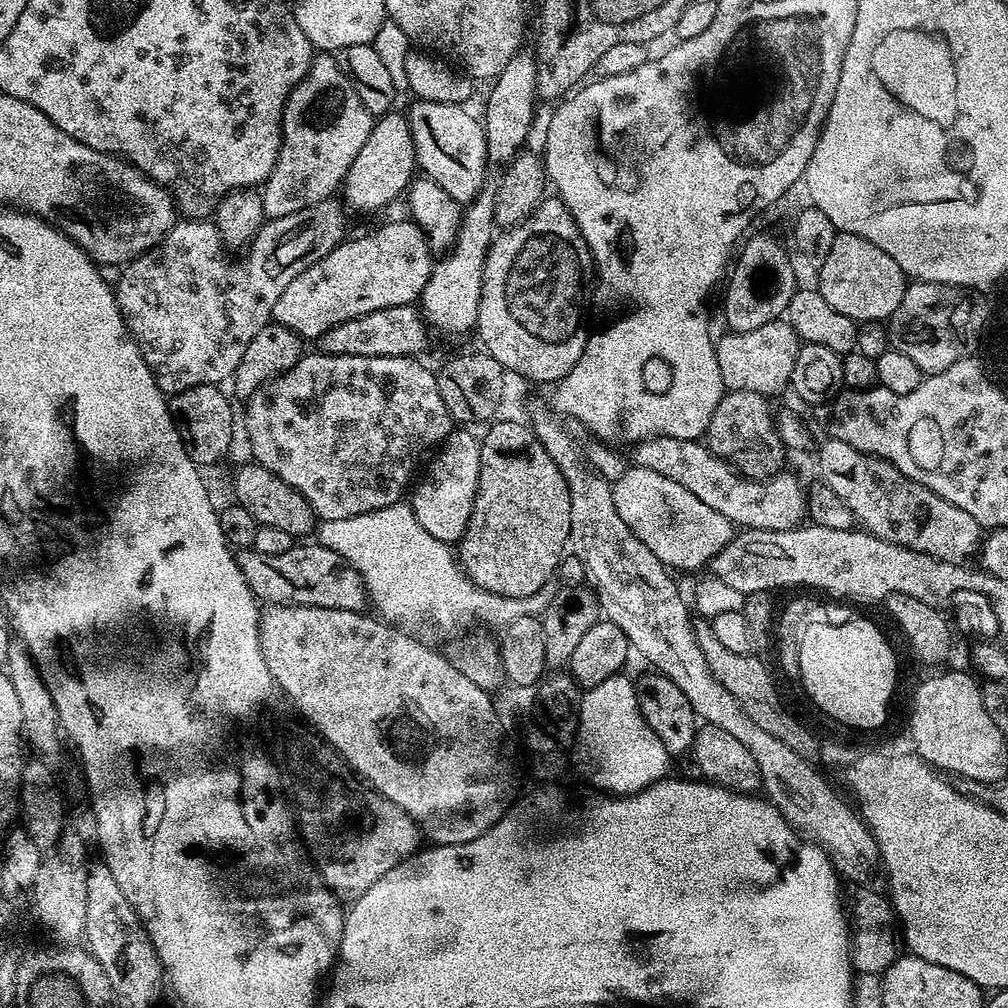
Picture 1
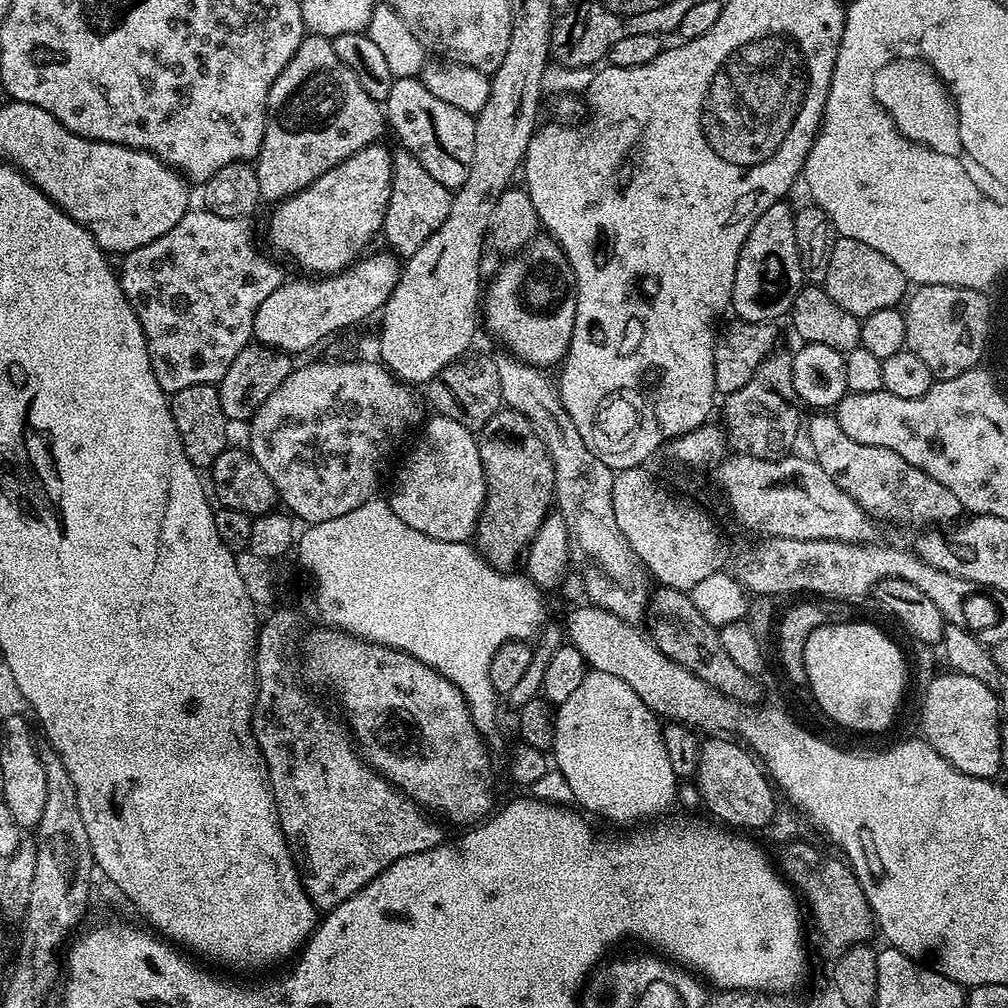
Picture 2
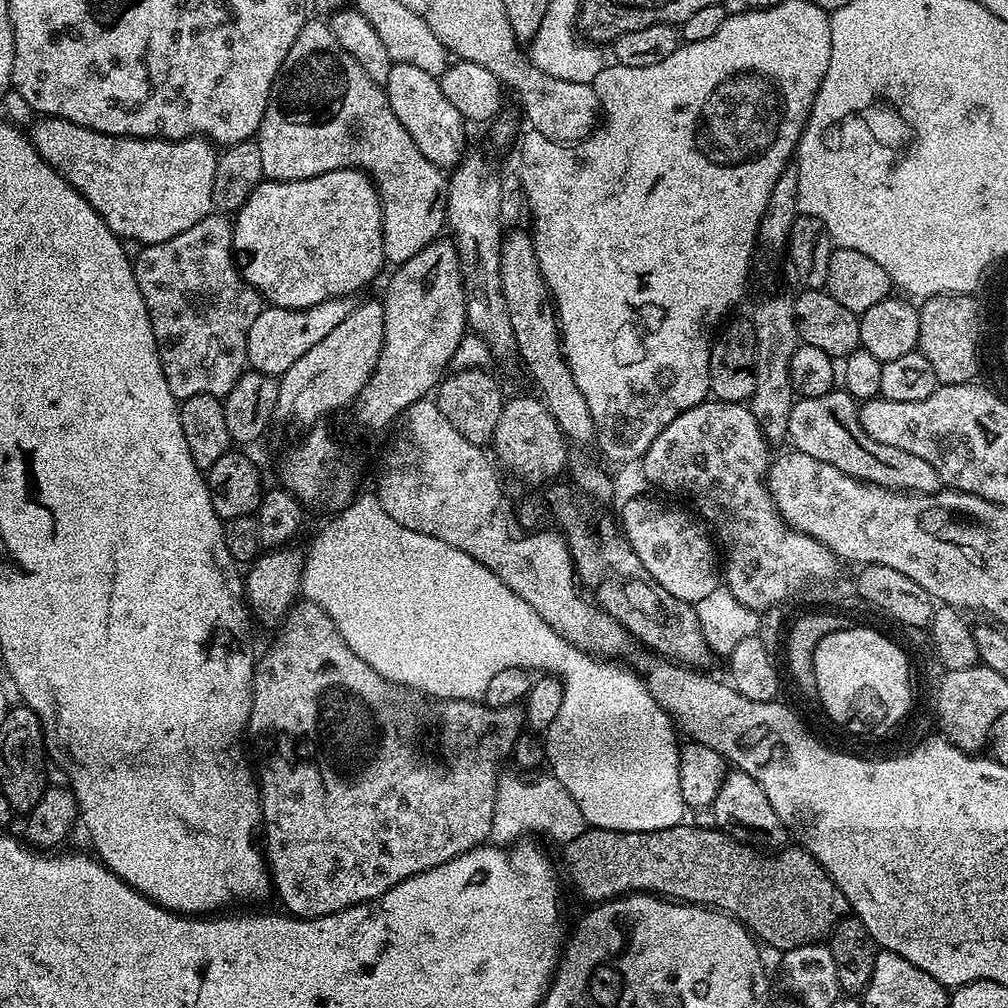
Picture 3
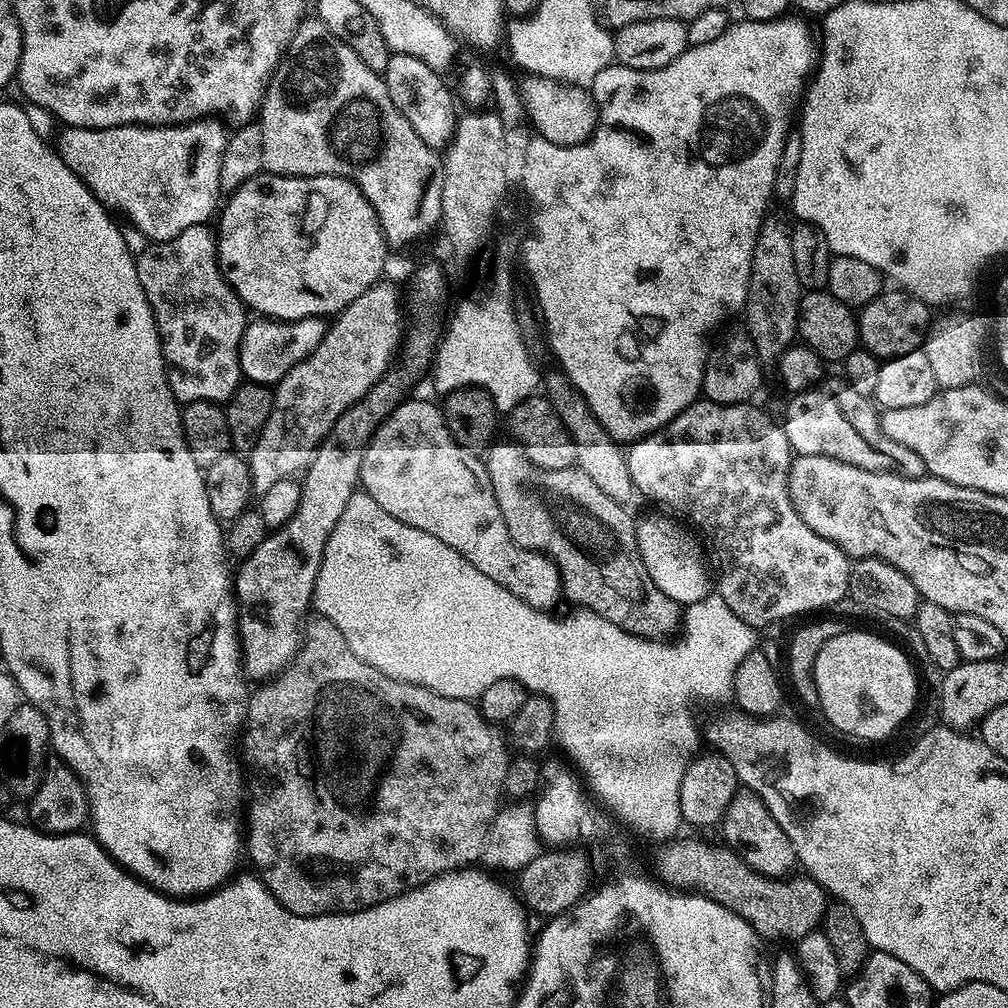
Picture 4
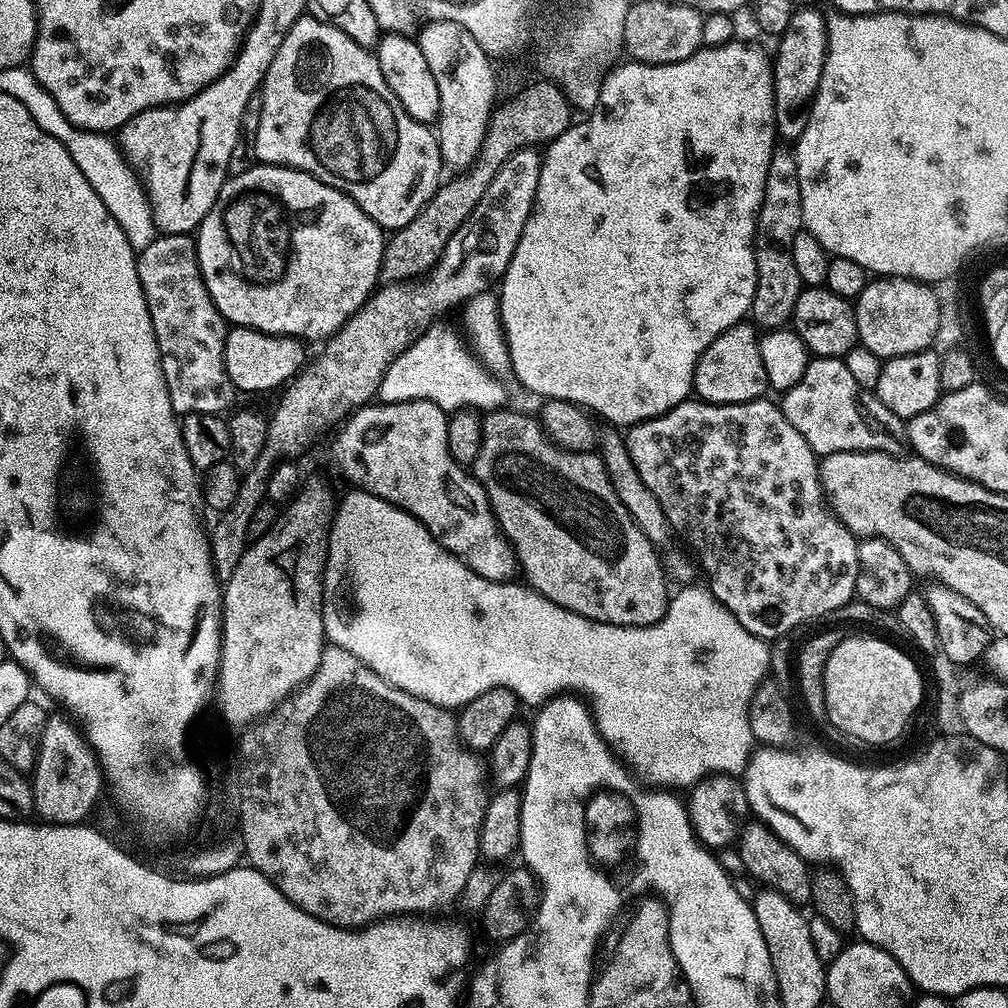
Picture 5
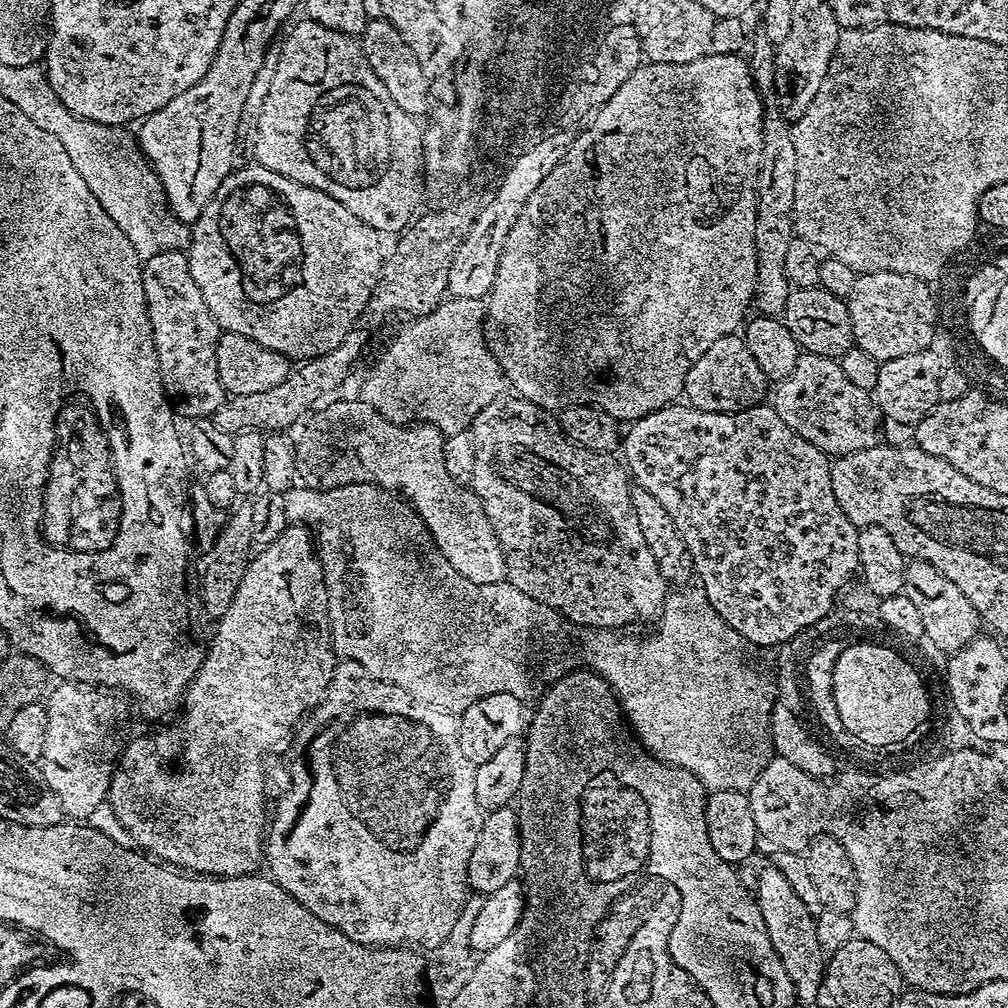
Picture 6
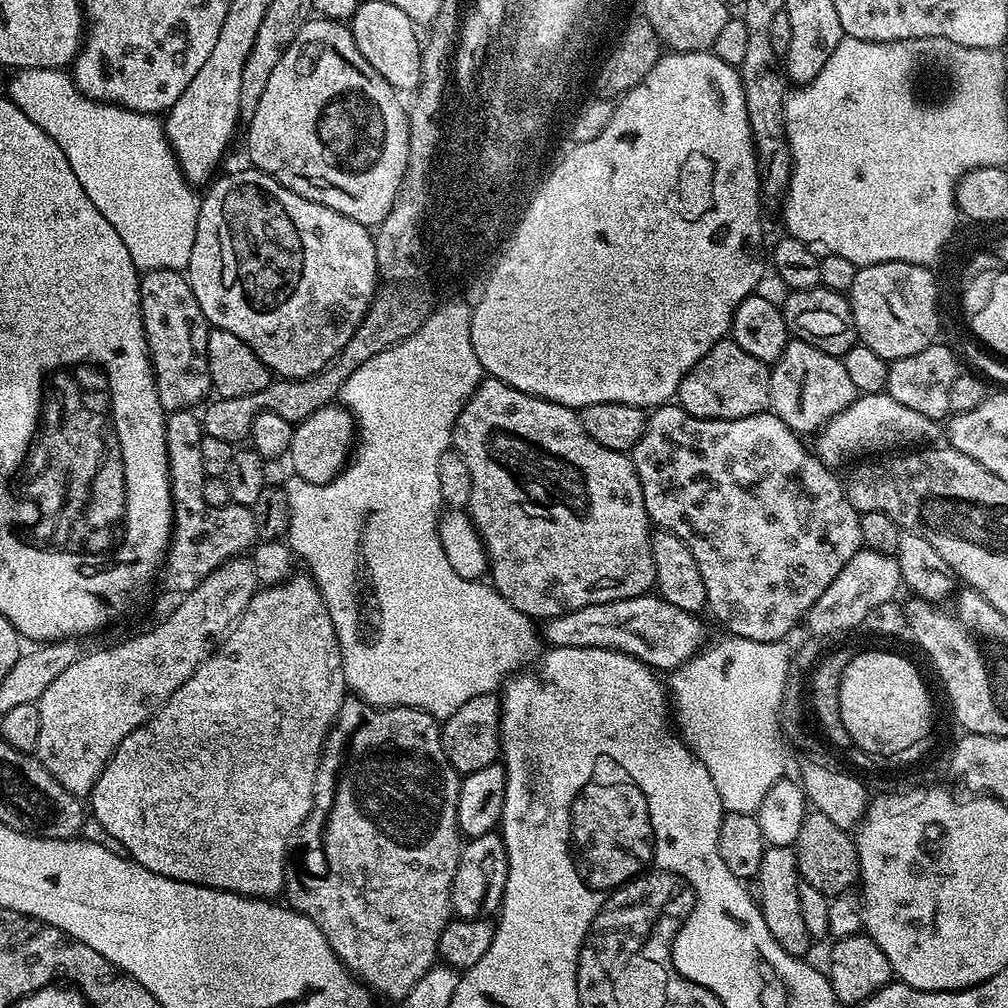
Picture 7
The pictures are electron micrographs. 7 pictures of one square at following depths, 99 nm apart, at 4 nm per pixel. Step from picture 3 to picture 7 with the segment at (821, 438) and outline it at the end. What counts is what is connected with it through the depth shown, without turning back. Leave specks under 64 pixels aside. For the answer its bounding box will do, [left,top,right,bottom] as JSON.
[769,339,858,434]

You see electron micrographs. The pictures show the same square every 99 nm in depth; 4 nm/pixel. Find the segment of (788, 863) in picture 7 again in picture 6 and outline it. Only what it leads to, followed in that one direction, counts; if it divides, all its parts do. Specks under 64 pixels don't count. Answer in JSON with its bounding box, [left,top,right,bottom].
[754,866,826,1001]

